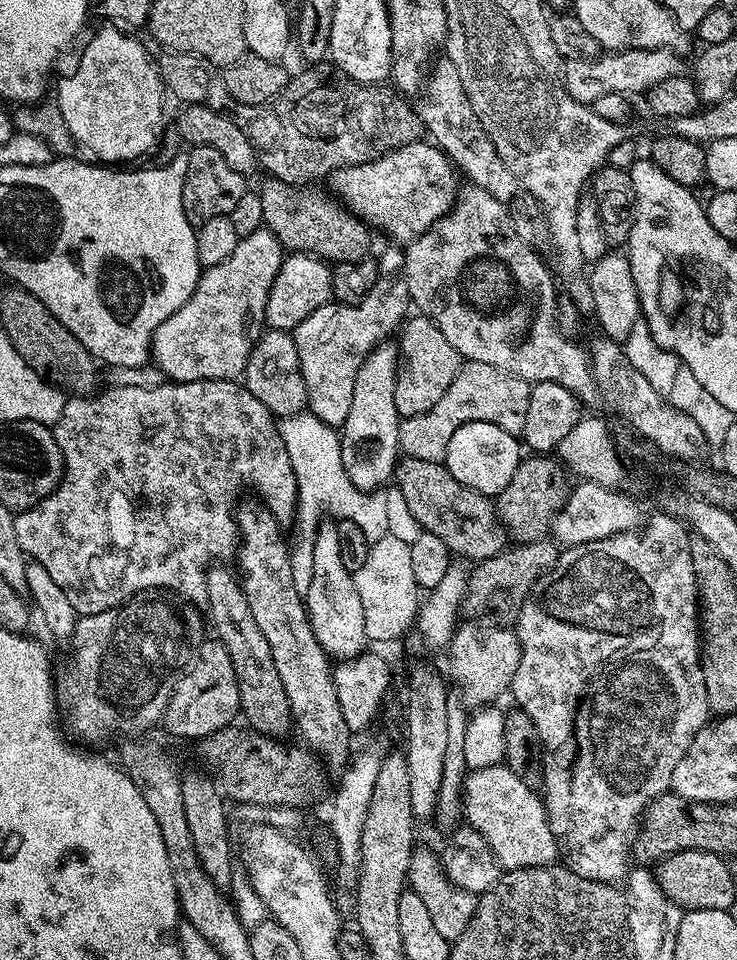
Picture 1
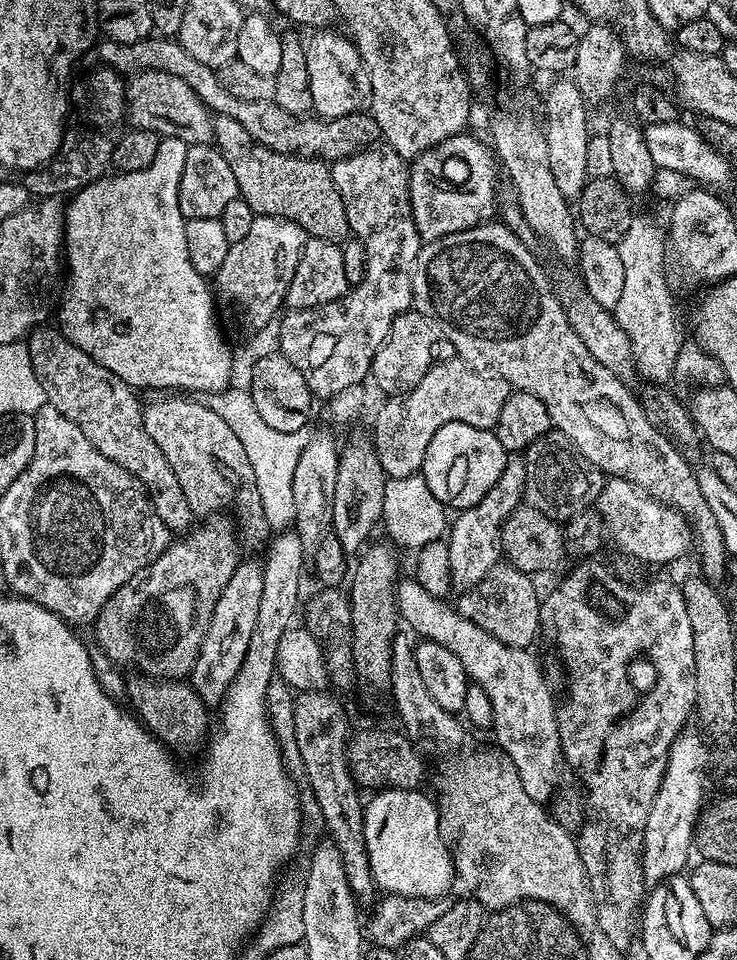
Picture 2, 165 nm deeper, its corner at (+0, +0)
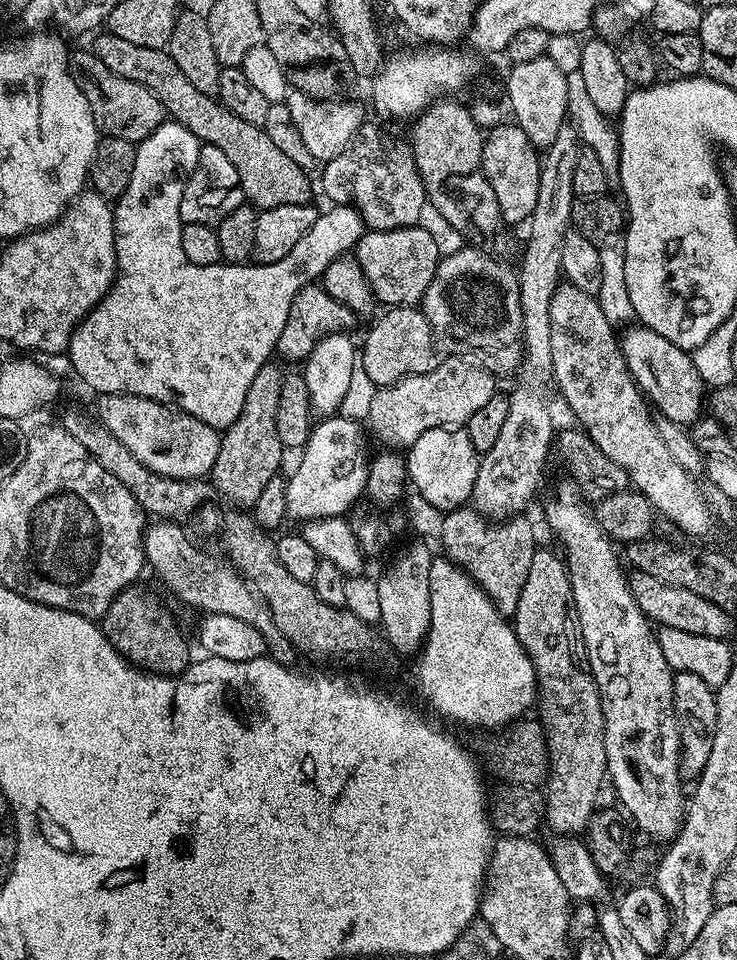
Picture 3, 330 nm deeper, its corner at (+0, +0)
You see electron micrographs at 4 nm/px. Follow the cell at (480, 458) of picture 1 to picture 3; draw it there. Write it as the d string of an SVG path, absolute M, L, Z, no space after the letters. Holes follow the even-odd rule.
M456 428L426 430L426 434L422 434L422 438L418 438L418 442L407 449L406 459L411 487L426 502L441 510L451 510L471 501L474 482L480 469L480 456L474 450L467 431Z

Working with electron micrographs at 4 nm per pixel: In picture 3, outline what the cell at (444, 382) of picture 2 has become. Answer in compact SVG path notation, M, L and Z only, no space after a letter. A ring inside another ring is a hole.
M445 355L434 370L417 376L407 376L396 384L377 387L371 399L367 427L381 440L388 450L407 450L426 434L426 430L435 428L456 428L467 425L470 414L476 413L484 403L497 395L497 377L487 368L463 355Z

